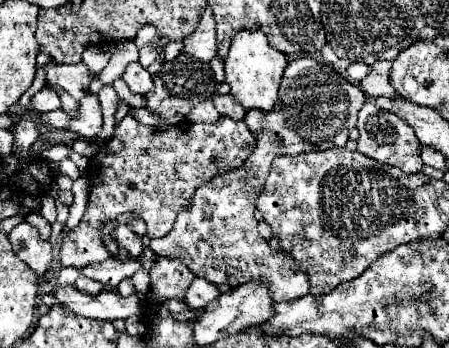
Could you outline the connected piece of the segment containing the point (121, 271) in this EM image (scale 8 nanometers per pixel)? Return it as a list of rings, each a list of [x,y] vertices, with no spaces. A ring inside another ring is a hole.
[[[129,255],[123,261],[119,257],[113,257],[107,261],[101,261],[101,263],[87,265],[81,269],[81,273],[85,277],[91,277],[91,279],[103,283],[107,289],[115,289],[119,285],[119,281],[133,277],[133,273],[137,273],[141,267],[143,267],[143,261],[139,257]]]

